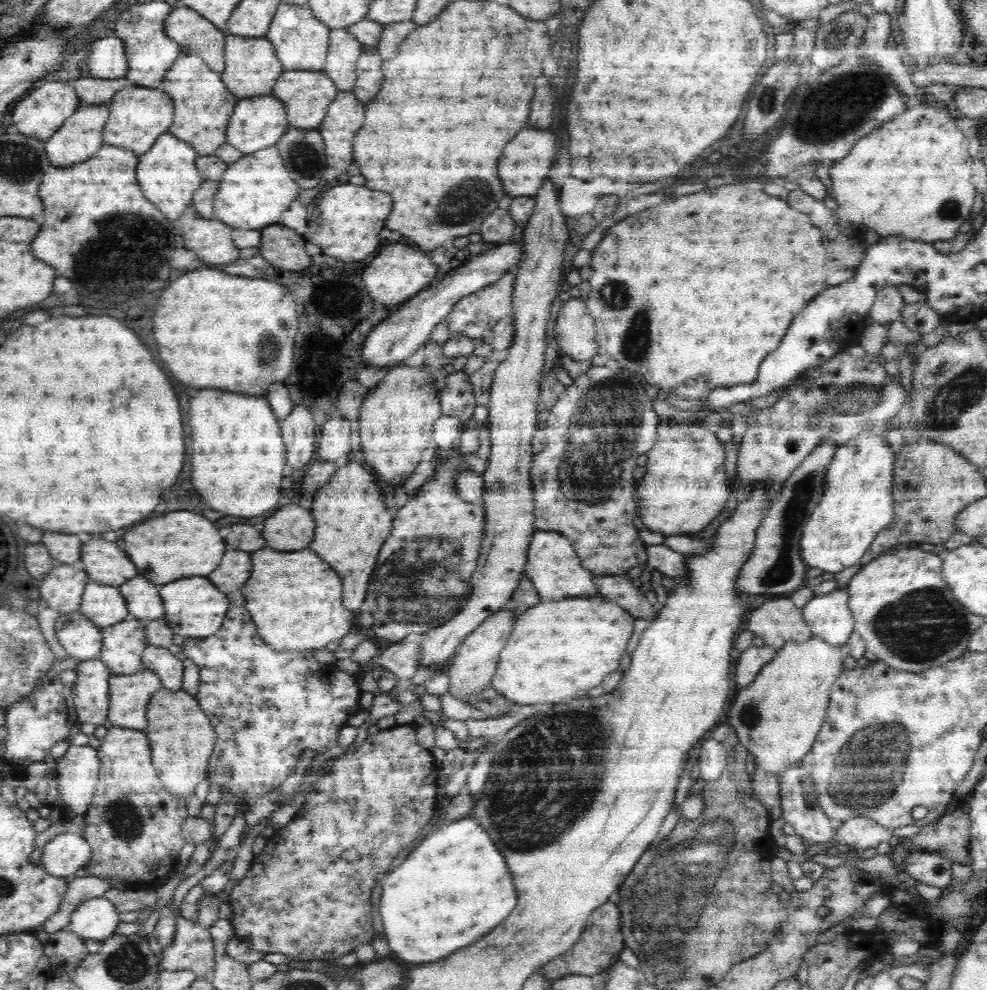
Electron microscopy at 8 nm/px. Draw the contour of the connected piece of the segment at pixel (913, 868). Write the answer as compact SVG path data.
M914 851L903 860L907 873L917 881L938 888L948 888L952 881L952 861L941 854Z

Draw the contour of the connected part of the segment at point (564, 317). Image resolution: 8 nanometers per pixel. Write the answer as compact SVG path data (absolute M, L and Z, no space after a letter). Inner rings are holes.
M568 299L563 303L555 321L555 338L561 347L561 353L582 362L591 360L601 352L596 341L596 323L584 300Z

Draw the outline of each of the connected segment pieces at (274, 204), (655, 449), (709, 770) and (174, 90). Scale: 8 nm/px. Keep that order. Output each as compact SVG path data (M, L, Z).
M276 146L245 154L241 160L230 164L219 181L220 186L213 203L216 218L236 229L262 229L278 222L290 202L300 196L300 186L292 178L282 162Z
M660 424L657 428L658 440L646 453L648 460L646 476L640 482L637 495L641 498L640 514L644 527L652 532L660 532L665 537L676 534L696 534L710 524L724 508L731 490L728 476L724 469L726 452L724 443L716 437L716 433L703 426L689 426L688 424Z
M709 735L702 743L699 758L700 765L695 774L705 782L718 780L727 766L728 756L726 747Z
M188 52L186 55L181 54L178 60L172 64L162 82L162 90L170 95L174 105L174 120L170 126L169 132L175 138L187 142L196 150L198 155L212 154L220 146L227 144L226 128L230 122L230 116L234 112L238 98L235 97L223 83L221 73L214 72L204 59L198 55Z

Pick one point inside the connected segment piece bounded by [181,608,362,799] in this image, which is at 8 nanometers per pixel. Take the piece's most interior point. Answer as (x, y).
(269, 707)

